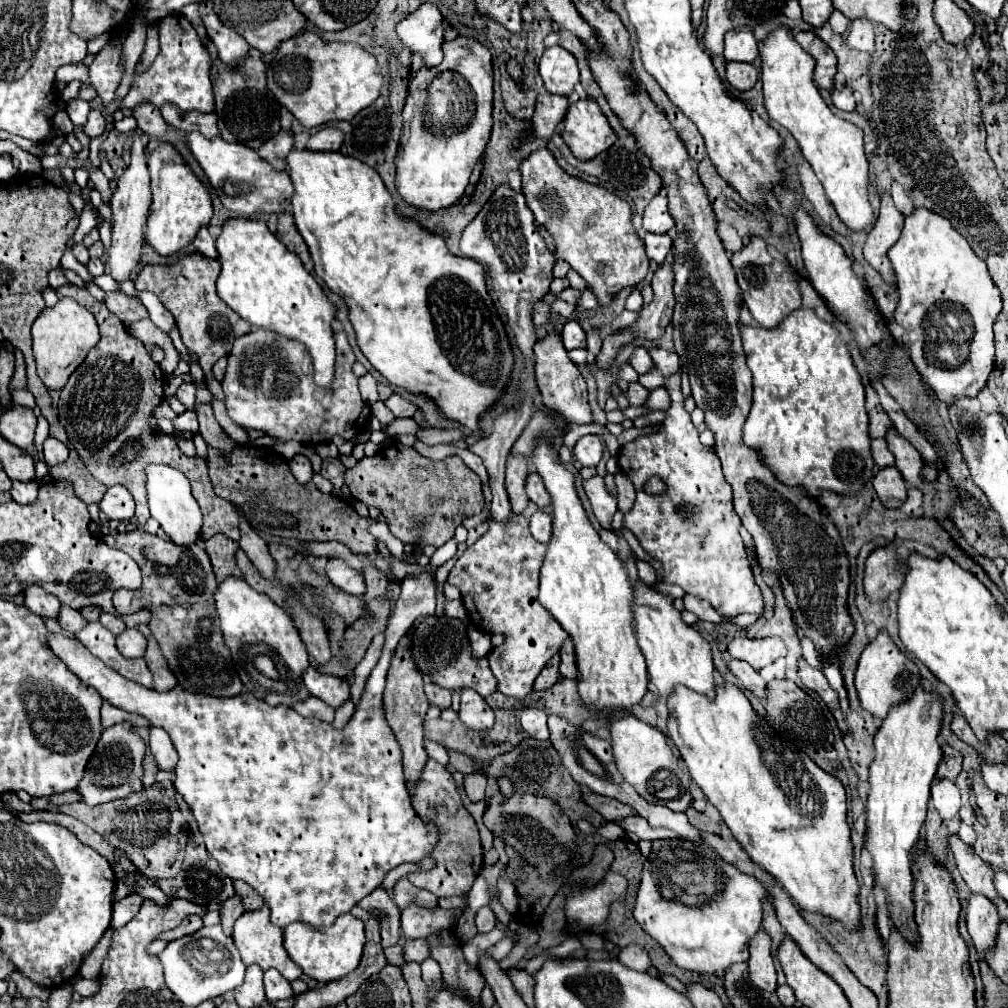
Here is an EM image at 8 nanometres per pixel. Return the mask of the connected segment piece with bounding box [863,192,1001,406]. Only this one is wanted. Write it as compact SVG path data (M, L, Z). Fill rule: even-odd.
M885 192L881 198L879 218L863 248L865 260L889 286L895 286L895 268L899 292L895 322L905 328L903 346L909 348L909 358L921 374L925 388L947 406L951 406L959 396L975 398L985 388L995 362L993 322L1001 312L999 288L991 280L985 262L975 256L967 240L943 216L917 208L905 218L903 232L901 228L903 214L895 208L889 192ZM945 344L951 344L957 358L939 358Z

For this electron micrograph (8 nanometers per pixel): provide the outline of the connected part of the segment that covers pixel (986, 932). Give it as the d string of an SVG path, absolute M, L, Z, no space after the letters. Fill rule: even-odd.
M971 894L967 908L967 928L979 956L981 952L985 952L985 948L993 948L993 936L997 936L997 924L1001 924L1001 918L993 902L987 900L985 896Z

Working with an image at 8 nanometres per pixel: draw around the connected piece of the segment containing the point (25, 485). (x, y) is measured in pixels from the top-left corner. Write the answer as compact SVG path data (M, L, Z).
M13 482L11 496L13 496L17 502L29 504L29 502L37 500L37 488L39 488L37 482Z

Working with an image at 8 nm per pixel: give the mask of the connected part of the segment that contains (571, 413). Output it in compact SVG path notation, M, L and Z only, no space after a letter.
M555 330L555 332L549 332L545 338L537 340L537 344L533 346L533 352L535 352L535 380L543 394L543 404L547 408L553 408L561 416L565 416L569 422L589 424L591 408L587 404L587 386L579 368L571 362L565 346L561 344L561 332Z

